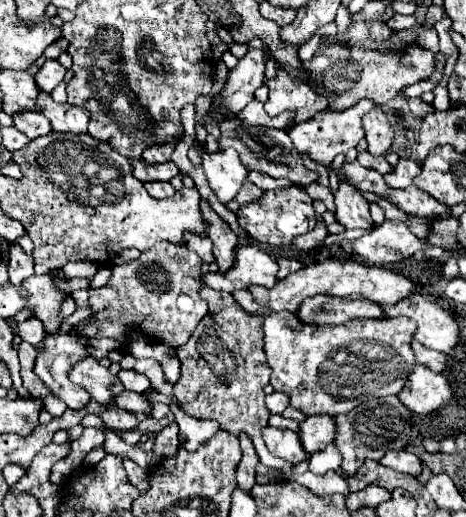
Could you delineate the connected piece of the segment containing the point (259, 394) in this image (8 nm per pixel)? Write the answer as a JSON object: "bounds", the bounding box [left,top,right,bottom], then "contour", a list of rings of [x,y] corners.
{"bounds":[175,286,299,482],"contour":[[[203,286],[201,298],[209,304],[207,316],[197,324],[189,342],[177,348],[181,360],[181,378],[175,384],[175,398],[181,410],[193,418],[211,418],[227,432],[239,436],[245,432],[261,458],[261,464],[277,468],[287,482],[299,482],[299,474],[293,472],[289,464],[269,456],[265,442],[261,440],[261,428],[267,426],[271,412],[265,406],[263,386],[269,382],[271,368],[267,366],[267,356],[263,350],[263,318],[245,312],[229,292],[217,292]]]}

